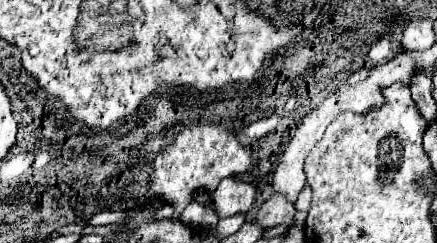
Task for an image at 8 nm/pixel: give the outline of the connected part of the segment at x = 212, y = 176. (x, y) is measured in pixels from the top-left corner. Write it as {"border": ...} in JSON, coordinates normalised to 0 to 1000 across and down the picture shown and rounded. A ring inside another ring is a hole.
{"border":[[[444,510],[398,551],[394,584],[380,609],[371,609],[371,626],[362,626],[357,658],[348,667],[339,782],[348,807],[371,815],[389,848],[398,848],[394,914],[407,914],[421,856],[435,831],[444,831],[444,798],[453,782],[490,798],[503,741],[563,716],[572,667],[577,667],[572,609],[558,601],[531,535],[499,510]]]}

